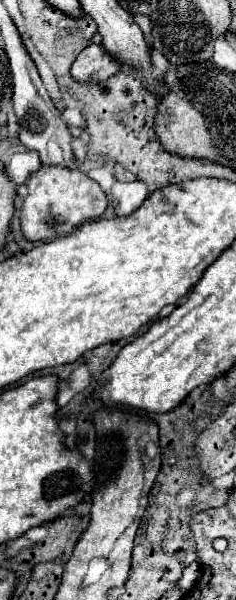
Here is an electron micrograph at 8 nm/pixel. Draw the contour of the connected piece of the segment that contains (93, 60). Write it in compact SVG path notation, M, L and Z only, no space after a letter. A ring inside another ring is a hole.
M88 45L74 61L70 73L76 81L102 81L122 69L120 61L106 53L102 45Z

